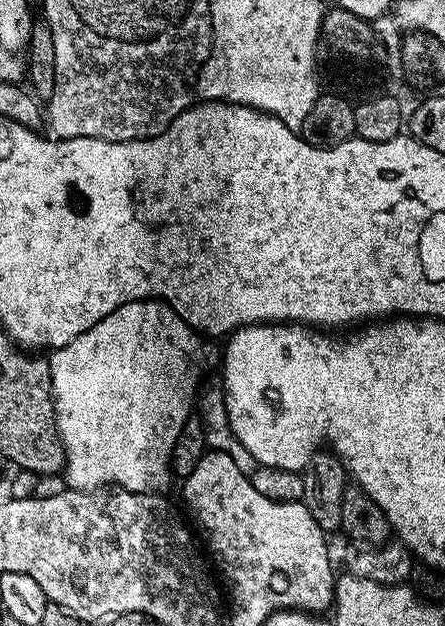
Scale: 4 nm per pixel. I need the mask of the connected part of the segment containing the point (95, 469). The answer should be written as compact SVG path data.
M158 299L150 301L130 301L117 311L105 315L89 331L77 335L68 345L54 350L50 354L51 362L51 394L55 400L55 422L57 431L63 440L63 450L67 452L67 464L65 466L65 482L68 489L80 489L81 491L99 491L104 487L114 487L116 489L127 489L130 493L157 493L162 494L163 488L170 481L173 481L171 469L171 456L174 445L184 433L184 425L187 424L188 417L192 416L193 406L197 401L197 390L199 376L203 373L203 341L204 338L190 329L188 325L171 310L168 305Z

